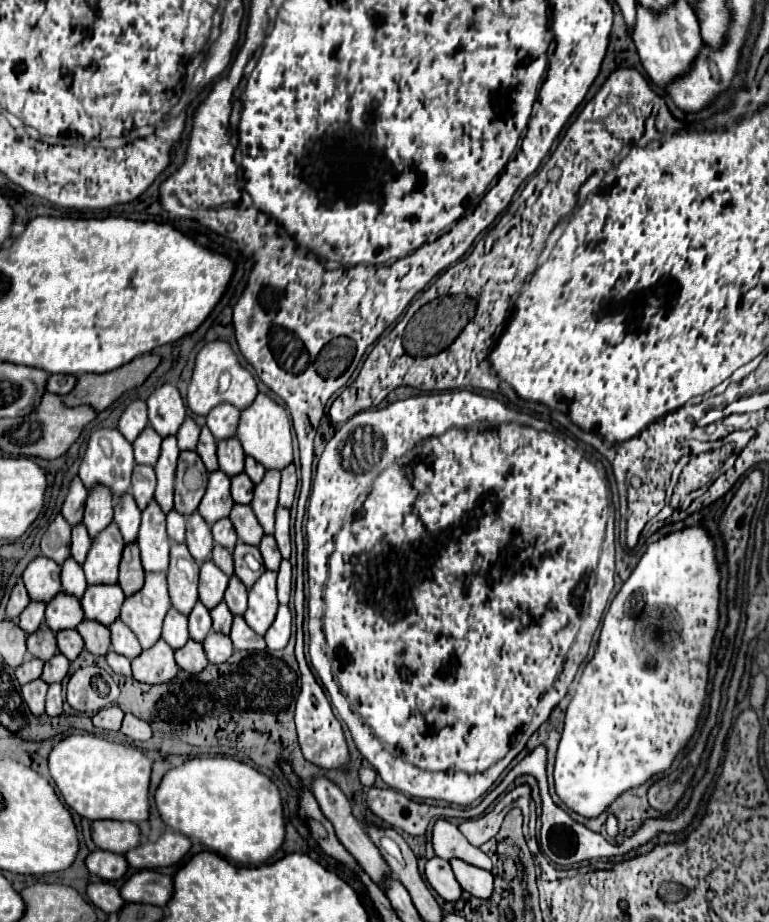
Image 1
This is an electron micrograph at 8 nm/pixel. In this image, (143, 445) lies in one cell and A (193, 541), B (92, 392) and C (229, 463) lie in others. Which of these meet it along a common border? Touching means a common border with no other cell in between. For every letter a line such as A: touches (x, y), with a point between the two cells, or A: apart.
A: apart
B: apart
C: apart

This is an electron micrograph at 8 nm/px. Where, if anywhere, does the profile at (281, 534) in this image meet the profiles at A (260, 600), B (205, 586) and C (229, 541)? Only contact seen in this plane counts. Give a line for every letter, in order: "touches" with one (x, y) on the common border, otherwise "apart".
A: apart
B: apart
C: apart

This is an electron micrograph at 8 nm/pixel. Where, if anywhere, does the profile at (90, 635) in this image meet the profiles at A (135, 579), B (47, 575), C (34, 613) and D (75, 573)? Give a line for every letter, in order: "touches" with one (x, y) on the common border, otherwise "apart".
A: apart
B: apart
C: apart
D: apart

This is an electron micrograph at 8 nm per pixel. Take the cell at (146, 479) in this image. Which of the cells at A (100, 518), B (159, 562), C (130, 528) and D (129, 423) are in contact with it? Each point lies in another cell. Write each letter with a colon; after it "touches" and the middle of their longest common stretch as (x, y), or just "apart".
A: apart
B: touches (147, 504)
C: touches (134, 501)
D: apart

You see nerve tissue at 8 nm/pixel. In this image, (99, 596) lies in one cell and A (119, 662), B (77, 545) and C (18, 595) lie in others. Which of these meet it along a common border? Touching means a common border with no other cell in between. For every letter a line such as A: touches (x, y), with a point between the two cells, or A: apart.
A: apart
B: apart
C: apart

